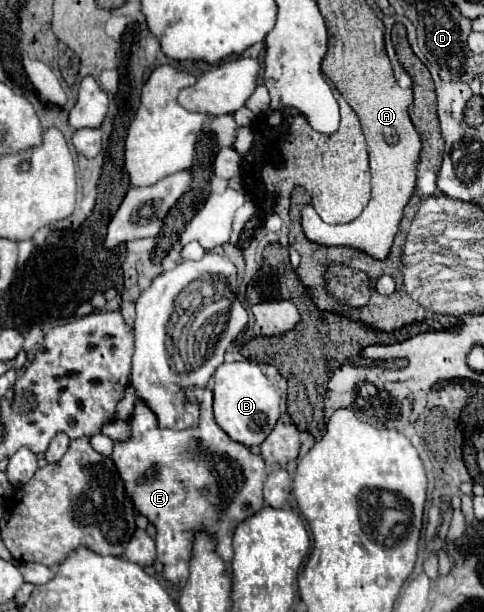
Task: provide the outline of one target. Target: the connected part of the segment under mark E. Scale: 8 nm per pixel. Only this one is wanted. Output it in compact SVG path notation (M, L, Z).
M208 386L184 388L184 400L200 406L198 426L172 430L160 428L150 406L142 398L136 398L134 412L128 420L130 438L114 440L110 454L134 510L146 516L156 528L156 558L164 564L162 578L172 584L174 590L182 590L188 580L194 536L198 532L214 536L214 552L230 566L232 534L240 522L264 508L262 486L268 476L262 456L232 440L214 422L212 390Z

